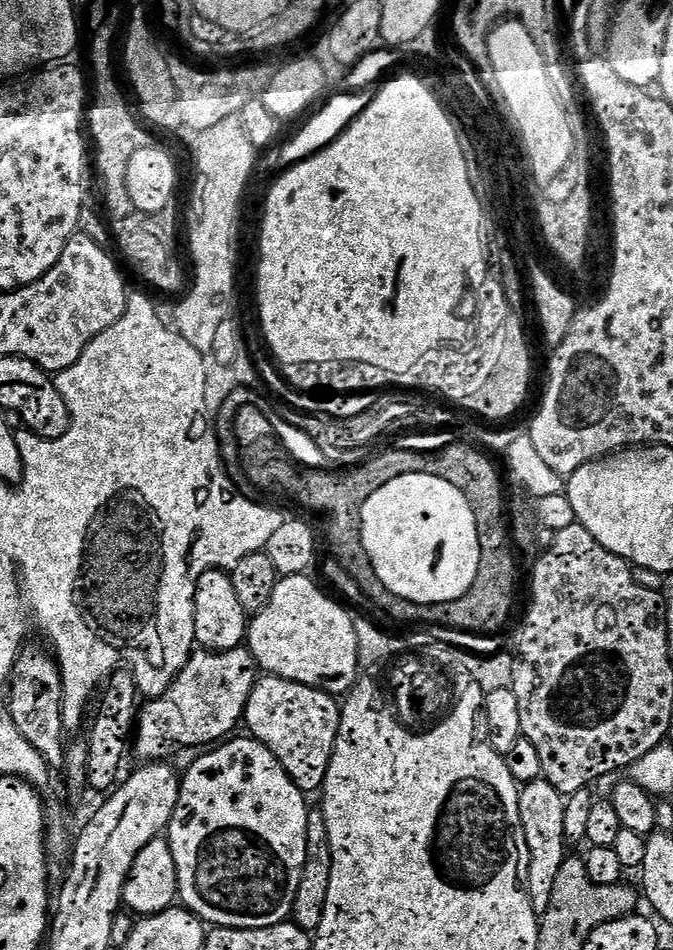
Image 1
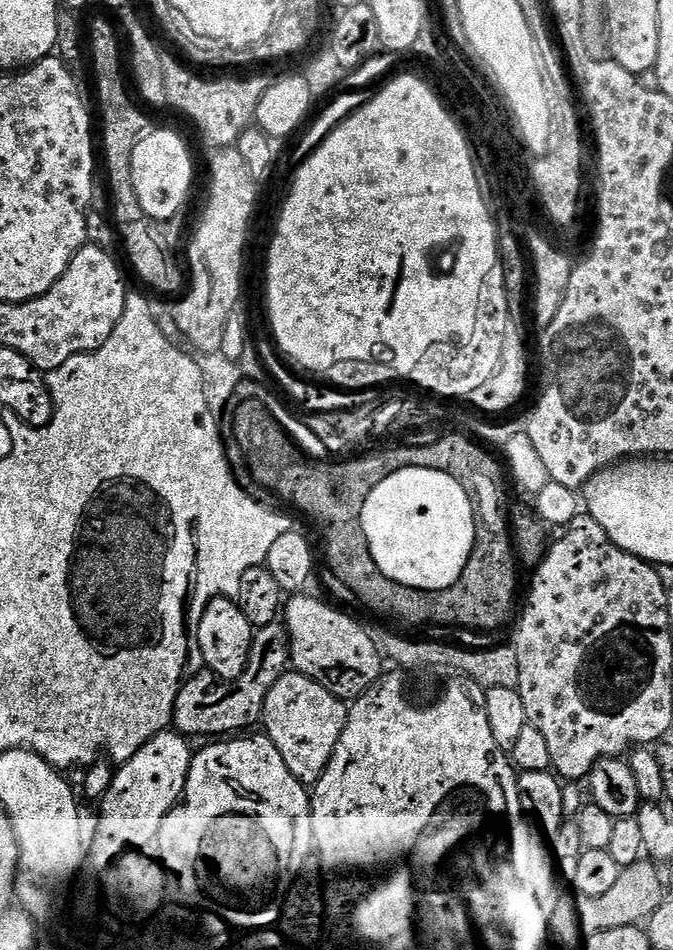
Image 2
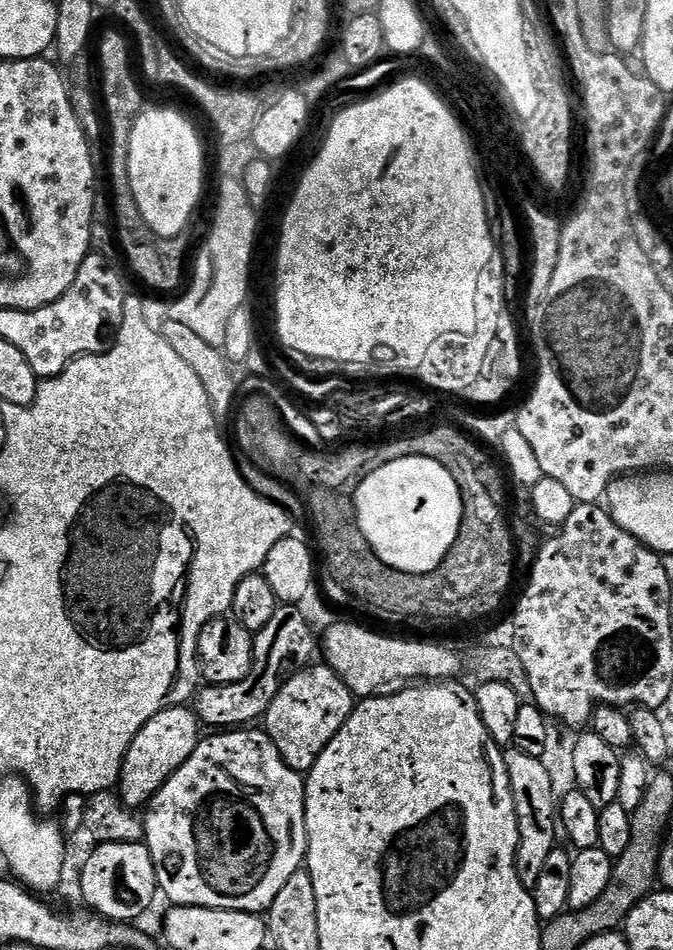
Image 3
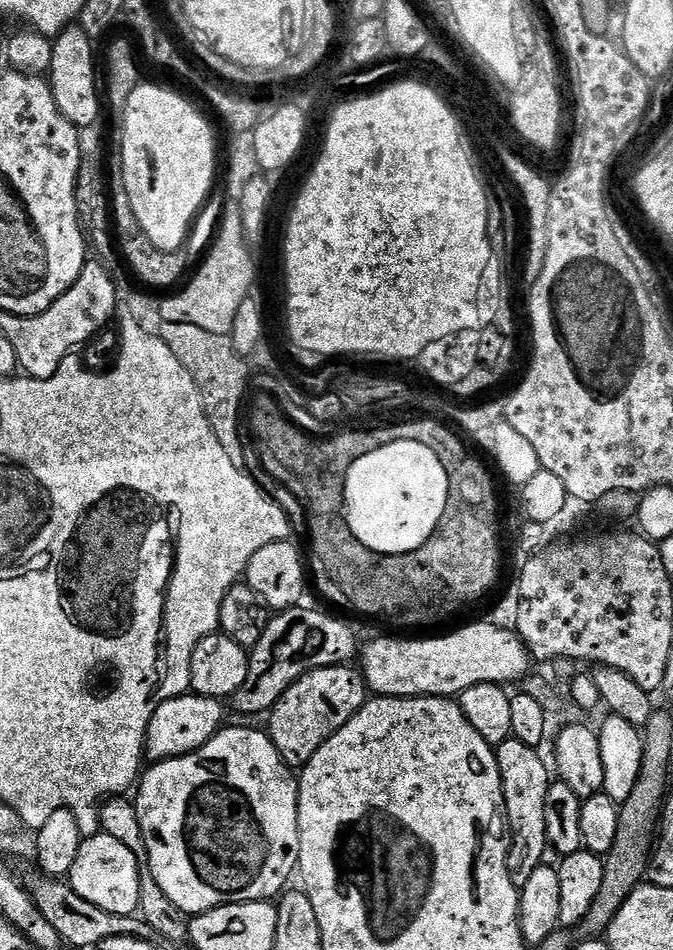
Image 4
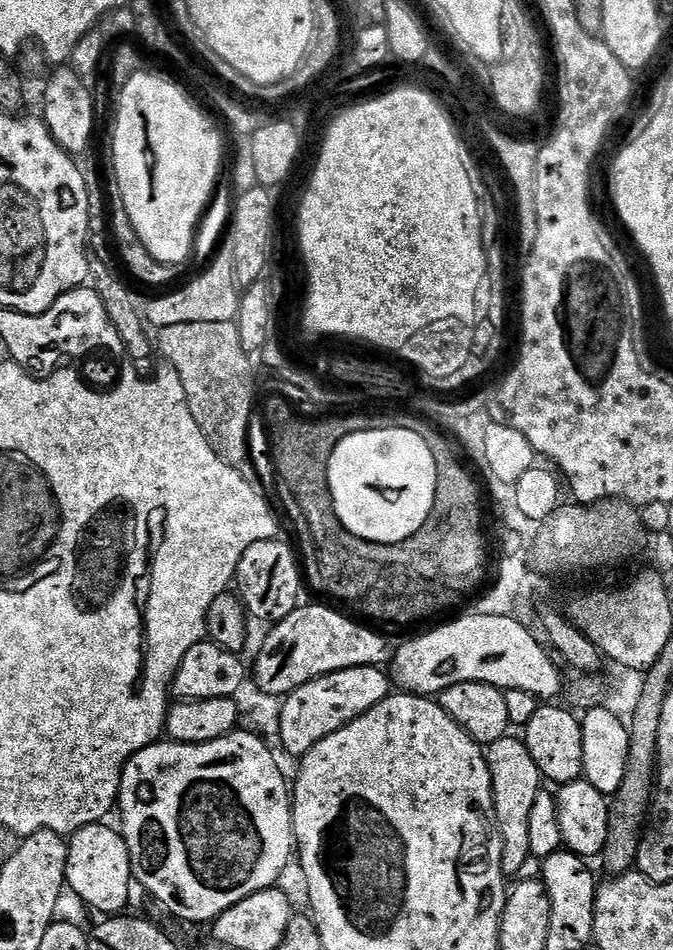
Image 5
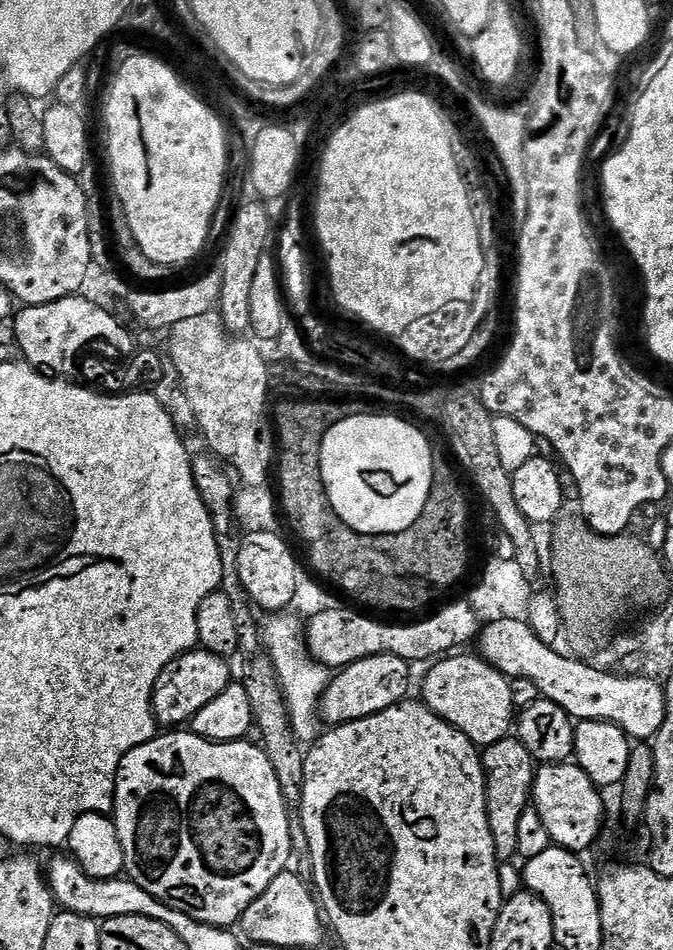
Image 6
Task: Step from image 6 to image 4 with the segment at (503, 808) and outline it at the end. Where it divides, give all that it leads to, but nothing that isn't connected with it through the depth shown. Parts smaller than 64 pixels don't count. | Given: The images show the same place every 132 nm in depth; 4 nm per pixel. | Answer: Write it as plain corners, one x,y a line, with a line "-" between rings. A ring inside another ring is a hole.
515,738
495,745
496,761
502,778
502,790
504,791
504,815
510,829
510,851
508,853
508,867
512,871
512,880
518,886
523,886
534,874
534,870
541,867
538,856
546,856
549,847
548,835
546,834
546,794
550,787
550,776
546,772
542,761
534,748
526,746

